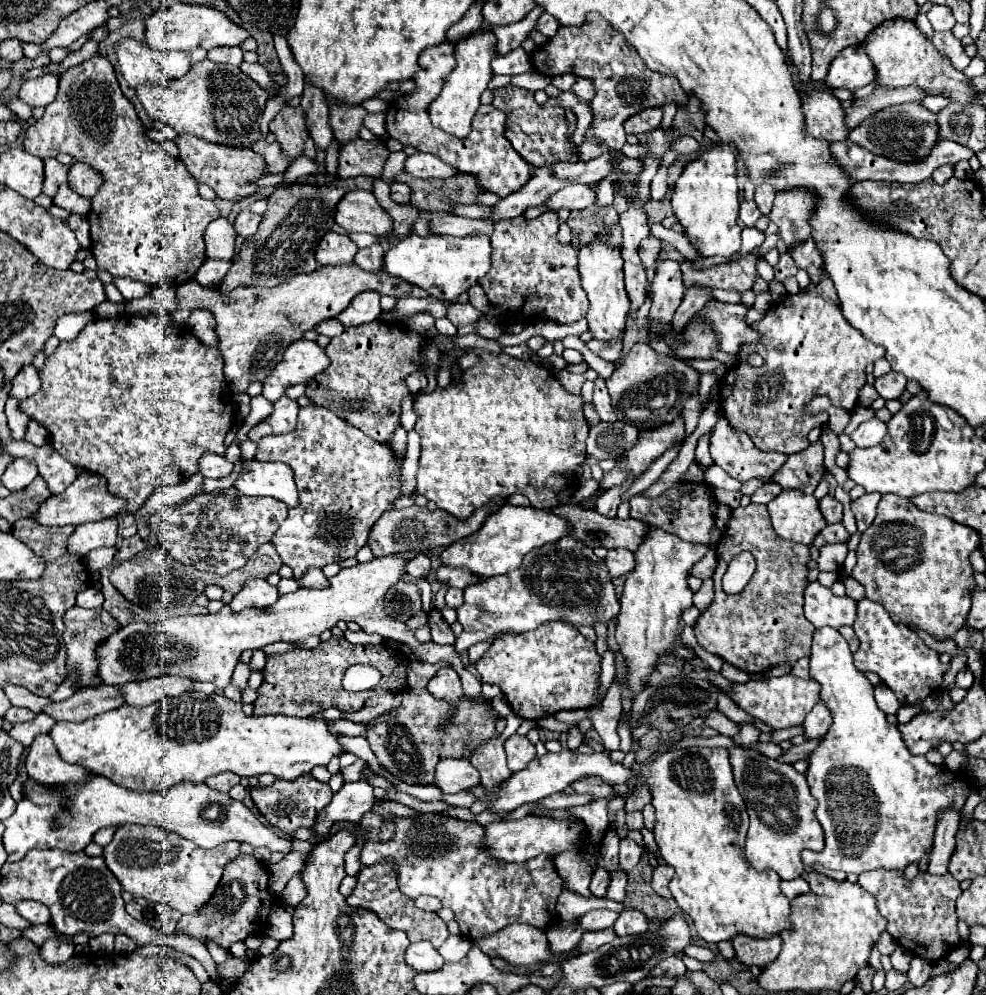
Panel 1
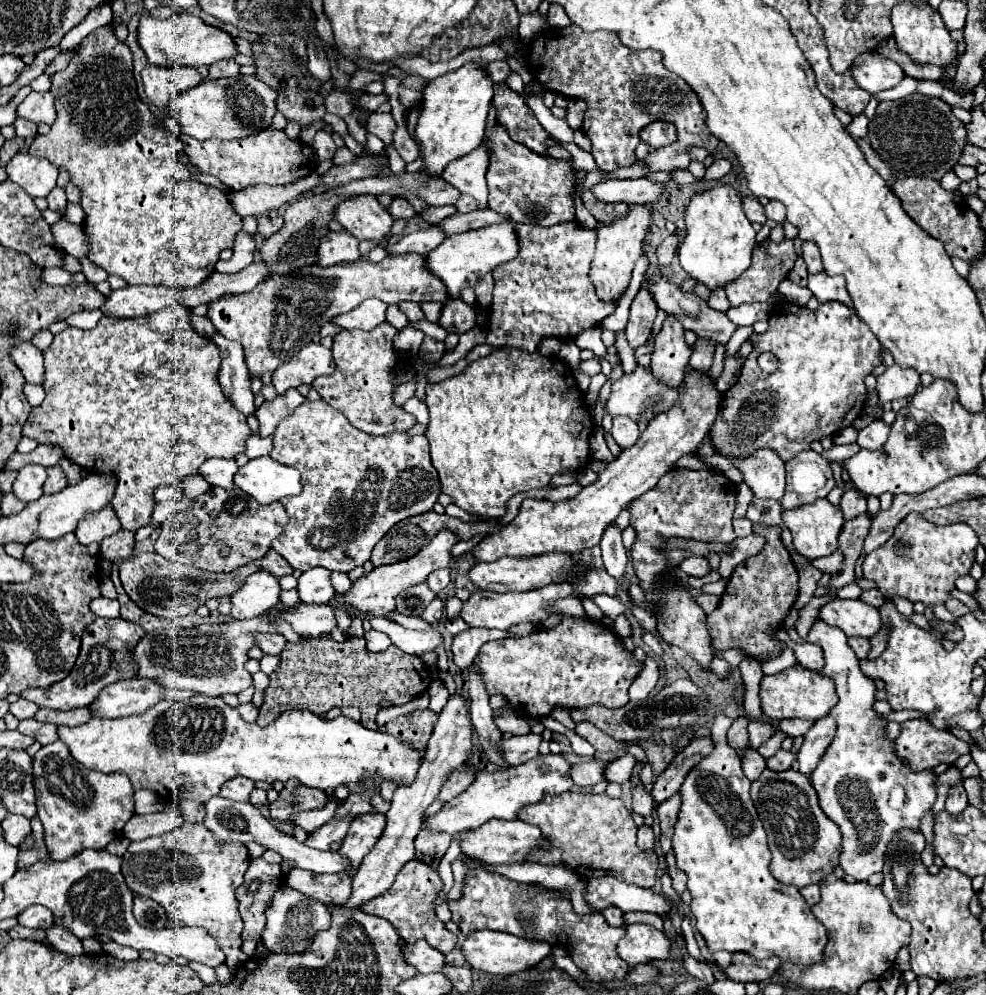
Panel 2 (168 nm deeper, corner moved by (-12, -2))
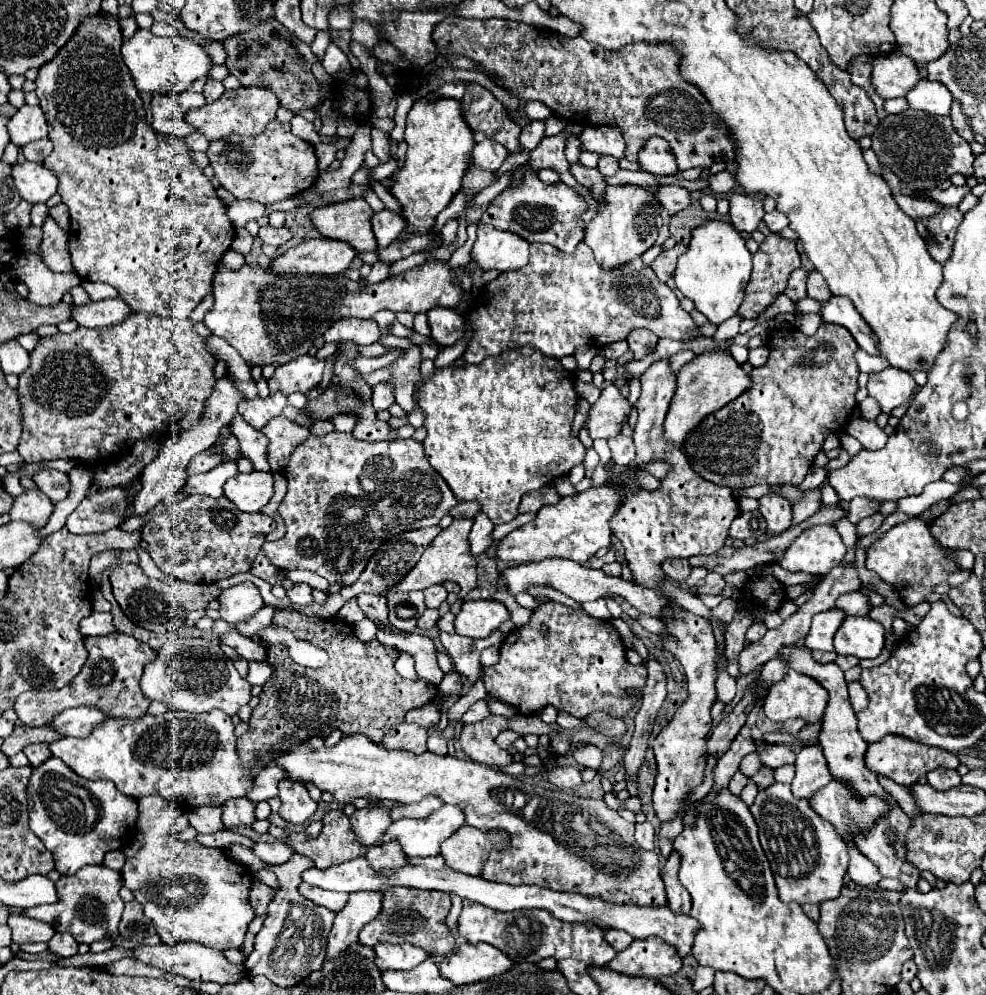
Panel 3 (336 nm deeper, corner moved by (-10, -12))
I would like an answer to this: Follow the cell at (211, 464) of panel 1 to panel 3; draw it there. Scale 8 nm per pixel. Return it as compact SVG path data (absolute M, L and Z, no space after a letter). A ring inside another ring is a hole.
M225 461L207 473L189 477L185 483L185 493L187 495L199 493L199 495L209 495L209 497L223 497L225 481L235 477L237 473L239 471L237 471L235 461Z

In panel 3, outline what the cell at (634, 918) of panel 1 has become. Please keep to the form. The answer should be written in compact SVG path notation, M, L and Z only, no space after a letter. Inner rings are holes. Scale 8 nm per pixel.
M649 937L645 941L633 941L627 949L617 953L617 957L609 963L609 969L629 975L629 977L663 977L673 975L681 969L681 957L657 937Z

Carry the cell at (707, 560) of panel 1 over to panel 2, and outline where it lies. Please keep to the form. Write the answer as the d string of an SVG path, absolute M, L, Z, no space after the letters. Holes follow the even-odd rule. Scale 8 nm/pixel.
M687 557L679 563L679 569L685 571L687 575L693 575L693 577L705 577L711 571L705 557Z

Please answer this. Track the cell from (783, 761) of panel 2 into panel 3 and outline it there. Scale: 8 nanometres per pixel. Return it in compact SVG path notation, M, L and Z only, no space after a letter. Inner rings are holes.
M763 767L763 769L759 769L757 775L753 775L753 781L757 783L759 789L767 789L771 783L775 783L773 773L775 773L775 769L771 769L771 767Z

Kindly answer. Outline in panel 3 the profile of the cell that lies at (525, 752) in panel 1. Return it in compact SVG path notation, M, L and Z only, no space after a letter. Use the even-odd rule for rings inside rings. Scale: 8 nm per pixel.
M489 715L487 719L479 723L465 725L459 741L461 741L463 751L477 763L483 763L495 769L513 763L513 755L509 755L505 749L501 749L495 743L495 717L493 715Z

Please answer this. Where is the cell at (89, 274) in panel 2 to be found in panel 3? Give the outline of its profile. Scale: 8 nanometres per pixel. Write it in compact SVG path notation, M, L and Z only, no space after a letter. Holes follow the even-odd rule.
M47 215L41 229L43 229L43 243L41 243L43 255L41 257L47 263L47 267L59 273L71 273L73 265L69 261L69 233L63 231L51 215Z

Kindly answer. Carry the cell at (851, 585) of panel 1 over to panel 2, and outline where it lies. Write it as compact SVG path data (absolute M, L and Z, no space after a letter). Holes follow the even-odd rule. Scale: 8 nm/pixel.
M871 589L871 591L863 591L861 599L863 599L865 603L869 603L869 605L877 607L877 609L881 609L881 607L885 605L885 601L887 601L887 599L883 597L883 593L881 593L879 589Z

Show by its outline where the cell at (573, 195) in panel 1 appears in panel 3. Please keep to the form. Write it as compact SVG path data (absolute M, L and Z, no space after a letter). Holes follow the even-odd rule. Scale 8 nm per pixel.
M677 185L657 187L651 193L661 203L661 207L667 209L669 213L677 213L677 211L685 209L691 203L691 193L687 189L683 189L683 187L677 187Z

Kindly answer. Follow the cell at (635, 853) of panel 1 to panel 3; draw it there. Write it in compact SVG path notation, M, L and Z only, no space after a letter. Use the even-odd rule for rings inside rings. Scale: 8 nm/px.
M637 823L635 825L637 831L635 831L635 841L637 845L641 845L641 849L647 849L651 851L653 849L653 841L655 841L655 831L651 827L651 823Z

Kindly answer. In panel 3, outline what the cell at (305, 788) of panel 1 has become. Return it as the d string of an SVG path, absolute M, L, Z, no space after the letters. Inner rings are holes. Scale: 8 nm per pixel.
M291 779L279 781L279 799L281 799L279 815L291 825L307 823L317 811L317 803L309 797L307 787Z

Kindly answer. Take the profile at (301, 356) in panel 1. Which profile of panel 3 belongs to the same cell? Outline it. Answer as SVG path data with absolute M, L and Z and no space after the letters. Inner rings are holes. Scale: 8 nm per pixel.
M301 355L289 365L281 365L275 369L275 375L269 379L269 389L271 393L279 391L285 395L291 395L295 391L307 393L321 381L323 367L325 361L311 355Z

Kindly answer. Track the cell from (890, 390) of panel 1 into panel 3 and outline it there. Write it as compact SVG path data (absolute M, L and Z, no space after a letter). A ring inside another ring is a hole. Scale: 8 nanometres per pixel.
M887 367L879 373L869 375L869 383L867 383L867 391L873 399L877 399L879 407L883 413L891 413L895 407L907 403L913 393L915 393L915 379L911 377L911 373L895 369L895 367Z

